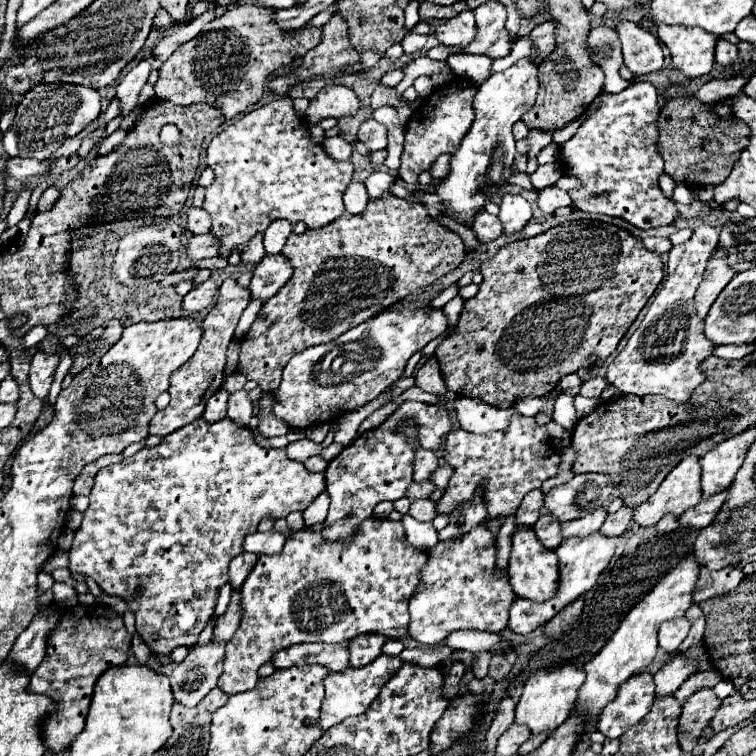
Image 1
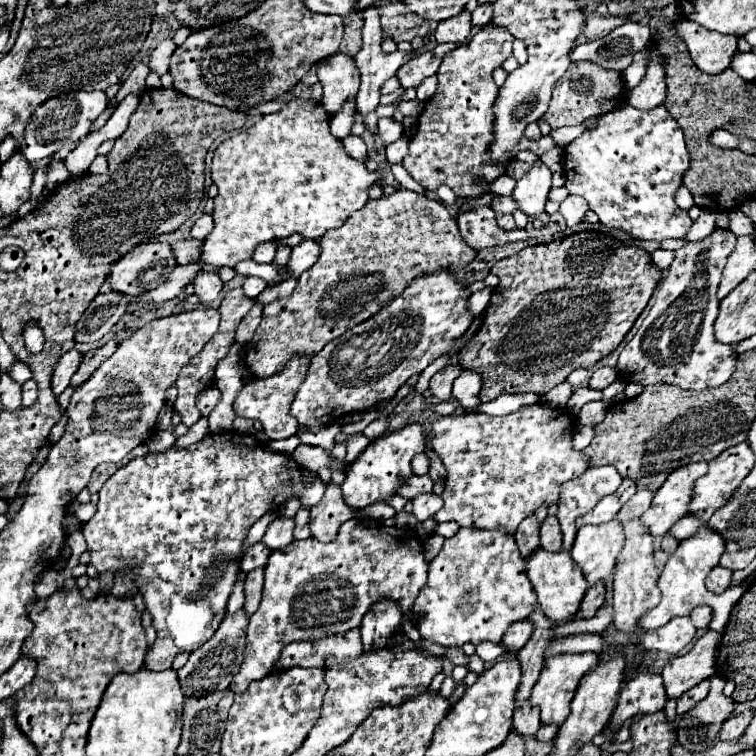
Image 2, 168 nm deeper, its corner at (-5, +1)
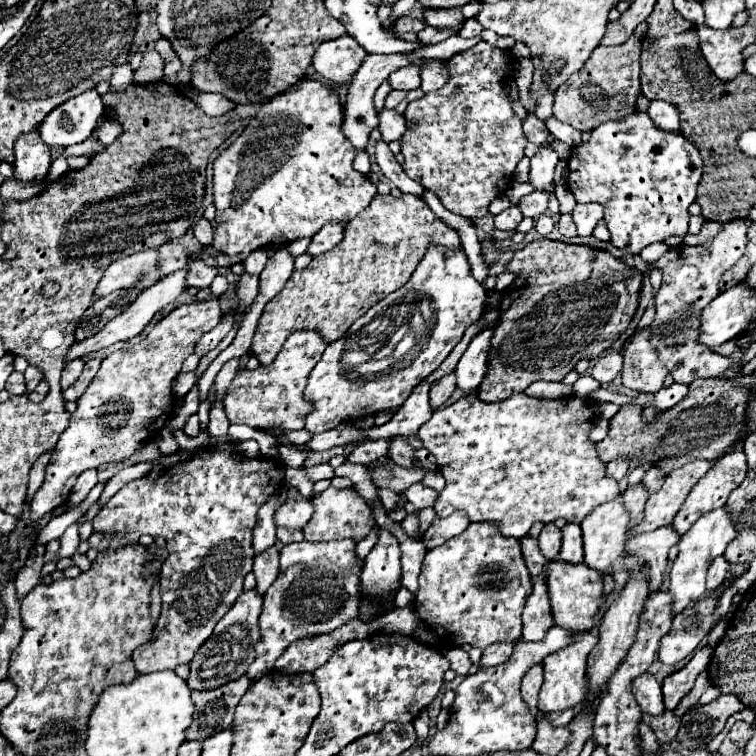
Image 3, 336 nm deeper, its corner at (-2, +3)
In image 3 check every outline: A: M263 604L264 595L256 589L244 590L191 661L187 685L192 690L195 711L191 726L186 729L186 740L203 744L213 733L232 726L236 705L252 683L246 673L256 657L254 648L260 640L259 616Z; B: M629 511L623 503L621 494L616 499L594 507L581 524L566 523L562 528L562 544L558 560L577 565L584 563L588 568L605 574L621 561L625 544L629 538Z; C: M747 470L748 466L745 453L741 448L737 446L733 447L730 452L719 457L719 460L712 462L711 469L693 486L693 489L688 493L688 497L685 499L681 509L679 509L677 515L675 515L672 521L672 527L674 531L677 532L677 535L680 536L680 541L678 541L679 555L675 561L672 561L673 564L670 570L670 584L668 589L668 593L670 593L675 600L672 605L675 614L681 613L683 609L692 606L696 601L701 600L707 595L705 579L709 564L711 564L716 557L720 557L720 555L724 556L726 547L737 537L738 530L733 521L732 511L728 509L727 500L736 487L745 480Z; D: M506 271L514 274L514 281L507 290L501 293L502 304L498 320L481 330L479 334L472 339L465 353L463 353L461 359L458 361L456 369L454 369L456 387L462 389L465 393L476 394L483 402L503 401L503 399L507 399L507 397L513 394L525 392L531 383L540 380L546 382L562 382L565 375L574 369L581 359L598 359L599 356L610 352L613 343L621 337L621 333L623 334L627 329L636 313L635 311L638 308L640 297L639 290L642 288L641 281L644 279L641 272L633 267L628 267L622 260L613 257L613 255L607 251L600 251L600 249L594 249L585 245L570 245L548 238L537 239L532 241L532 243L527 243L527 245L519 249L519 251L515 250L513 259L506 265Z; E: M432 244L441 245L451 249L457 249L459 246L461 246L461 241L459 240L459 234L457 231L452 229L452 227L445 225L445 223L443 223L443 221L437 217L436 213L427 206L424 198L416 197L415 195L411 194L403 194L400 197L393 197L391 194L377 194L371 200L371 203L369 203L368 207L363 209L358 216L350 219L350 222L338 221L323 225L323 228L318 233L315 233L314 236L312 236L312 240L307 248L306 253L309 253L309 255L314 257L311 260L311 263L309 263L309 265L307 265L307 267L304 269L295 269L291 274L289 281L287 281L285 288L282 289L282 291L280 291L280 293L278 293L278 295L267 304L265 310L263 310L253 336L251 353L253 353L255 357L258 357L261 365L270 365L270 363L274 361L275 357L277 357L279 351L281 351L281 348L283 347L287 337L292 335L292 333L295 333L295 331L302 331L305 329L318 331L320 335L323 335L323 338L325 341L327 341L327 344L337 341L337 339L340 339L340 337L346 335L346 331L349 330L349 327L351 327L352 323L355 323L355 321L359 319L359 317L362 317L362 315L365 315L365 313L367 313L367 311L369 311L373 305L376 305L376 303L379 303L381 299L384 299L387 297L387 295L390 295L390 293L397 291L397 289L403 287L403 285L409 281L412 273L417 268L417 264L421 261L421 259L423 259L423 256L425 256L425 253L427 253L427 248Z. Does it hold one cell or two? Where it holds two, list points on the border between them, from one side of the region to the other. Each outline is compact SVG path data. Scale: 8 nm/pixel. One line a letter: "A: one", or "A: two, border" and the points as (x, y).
A: two, border (245, 674), (215, 688), (192, 690)
B: two, border (580, 524), (582, 543), (584, 562)
C: two, border (726, 504), (703, 514), (680, 536)
D: two, border (498, 320), (490, 336), (486, 360), (487, 369), (475, 390), (476, 393)
E: two, border (348, 222), (343, 230), (343, 238), (329, 250), (314, 258)

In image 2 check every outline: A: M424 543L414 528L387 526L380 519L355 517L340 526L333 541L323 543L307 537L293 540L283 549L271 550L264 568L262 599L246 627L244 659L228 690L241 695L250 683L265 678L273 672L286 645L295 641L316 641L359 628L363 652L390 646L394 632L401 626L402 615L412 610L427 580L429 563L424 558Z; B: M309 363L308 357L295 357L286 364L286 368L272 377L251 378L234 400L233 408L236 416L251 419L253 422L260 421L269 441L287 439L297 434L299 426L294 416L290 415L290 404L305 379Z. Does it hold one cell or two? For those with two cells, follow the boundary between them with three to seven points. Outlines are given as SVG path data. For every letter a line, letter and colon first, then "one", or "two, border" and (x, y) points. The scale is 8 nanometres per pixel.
A: two, border (403, 614), (390, 599), (384, 598), (379, 600), (364, 615), (359, 627)
B: one

